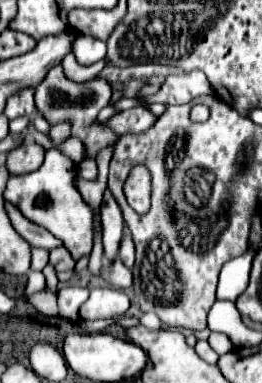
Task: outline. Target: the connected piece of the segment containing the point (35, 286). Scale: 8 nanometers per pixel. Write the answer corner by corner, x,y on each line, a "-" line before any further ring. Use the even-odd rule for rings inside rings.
29,272
29,282
25,286
25,292
23,292
23,298
29,298
31,294
42,291
45,288
45,278
41,272

